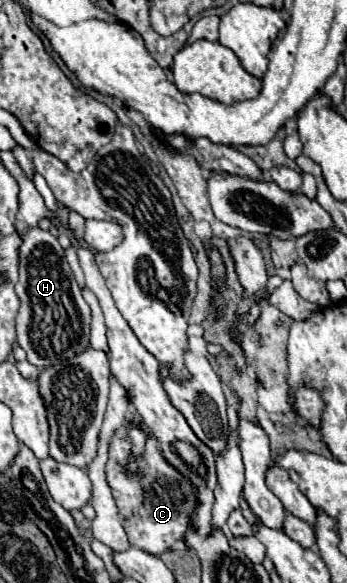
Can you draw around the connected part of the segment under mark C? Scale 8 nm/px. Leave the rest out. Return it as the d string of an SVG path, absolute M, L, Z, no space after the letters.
M127 425L119 427L111 441L109 463L107 463L107 483L113 491L119 513L123 517L123 527L129 535L129 543L147 553L161 555L175 541L185 537L189 515L197 509L195 505L197 493L193 485L189 485L189 481L165 461L163 453L157 447L157 439L151 435L147 441L145 457L141 457L141 477L127 477L125 453L129 453L129 441L125 441L125 429Z

